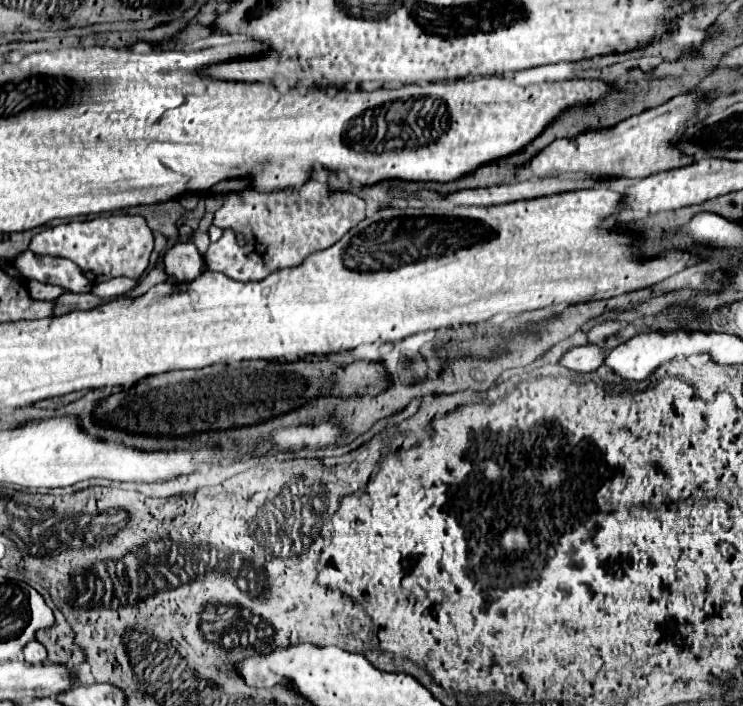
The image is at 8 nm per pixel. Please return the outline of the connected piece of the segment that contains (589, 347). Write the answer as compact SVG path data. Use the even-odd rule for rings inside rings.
M585 344L569 350L561 358L561 366L575 370L575 372L595 372L605 362L605 356L599 352L597 344Z

